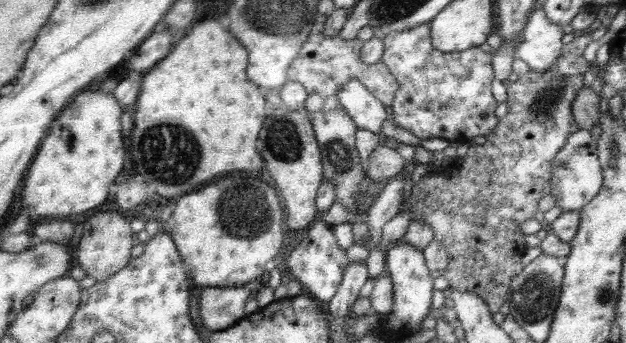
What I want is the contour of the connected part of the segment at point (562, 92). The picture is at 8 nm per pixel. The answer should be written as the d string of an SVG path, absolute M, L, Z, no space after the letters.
M588 30L586 35L579 36L575 38L573 42L565 44L561 51L561 56L557 58L556 64L552 69L543 73L536 73L535 71L529 71L527 74L521 75L515 82L509 81L506 85L507 90L507 115L503 116L499 123L495 125L495 129L486 136L486 142L483 142L481 145L471 144L467 150L467 153L461 159L461 162L446 161L442 164L438 170L427 172L423 179L419 180L417 184L412 186L411 194L407 198L403 197L400 210L407 210L411 212L411 223L415 220L421 220L423 224L427 222L427 226L431 226L433 230L434 239L445 248L446 254L448 255L448 264L445 272L442 274L447 278L449 282L449 288L453 291L458 292L473 292L485 299L487 307L491 314L499 312L501 305L506 302L506 297L508 296L509 288L511 281L515 276L519 276L523 266L520 262L521 256L525 254L527 249L525 242L525 234L519 229L519 226L525 222L525 220L531 220L534 218L535 213L538 211L538 202L547 196L550 193L551 186L551 174L552 174L552 162L555 158L555 155L563 148L563 145L567 142L567 137L577 132L580 127L575 122L574 117L572 116L572 103L575 101L577 93L584 87L585 81L583 81L583 75L587 70L591 70L594 66L588 62L585 57L583 57L583 51L586 50L586 47L591 43L590 31Z

